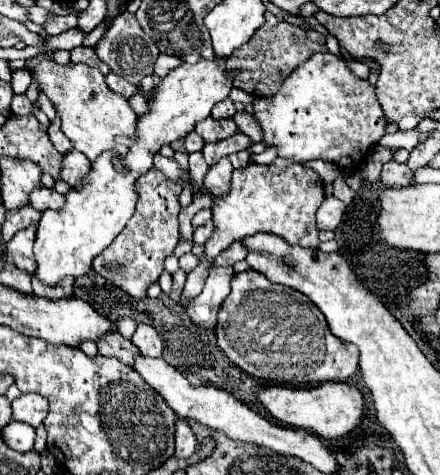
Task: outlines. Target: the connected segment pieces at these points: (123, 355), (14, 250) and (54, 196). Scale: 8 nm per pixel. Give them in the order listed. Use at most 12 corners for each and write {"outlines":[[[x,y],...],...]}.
{"outlines":[[[119,333],[97,339],[101,355],[117,357],[129,367],[137,347]],[[37,227],[17,231],[5,245],[7,257],[23,271],[35,273],[33,241]],[[33,189],[31,207],[37,211],[61,209],[65,197],[47,189]]]}

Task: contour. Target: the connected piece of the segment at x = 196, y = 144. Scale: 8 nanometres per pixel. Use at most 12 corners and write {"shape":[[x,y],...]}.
{"shape":[[195,131],[185,137],[187,153],[201,151],[203,141]]}

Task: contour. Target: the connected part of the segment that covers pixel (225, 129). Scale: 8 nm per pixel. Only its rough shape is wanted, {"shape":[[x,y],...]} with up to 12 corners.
{"shape":[[232,118],[199,121],[195,131],[207,143],[237,133]]}

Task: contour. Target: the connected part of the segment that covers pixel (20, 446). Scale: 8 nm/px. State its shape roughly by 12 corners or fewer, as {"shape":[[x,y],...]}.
{"shape":[[11,421],[1,429],[15,451],[35,451],[35,429]]}

